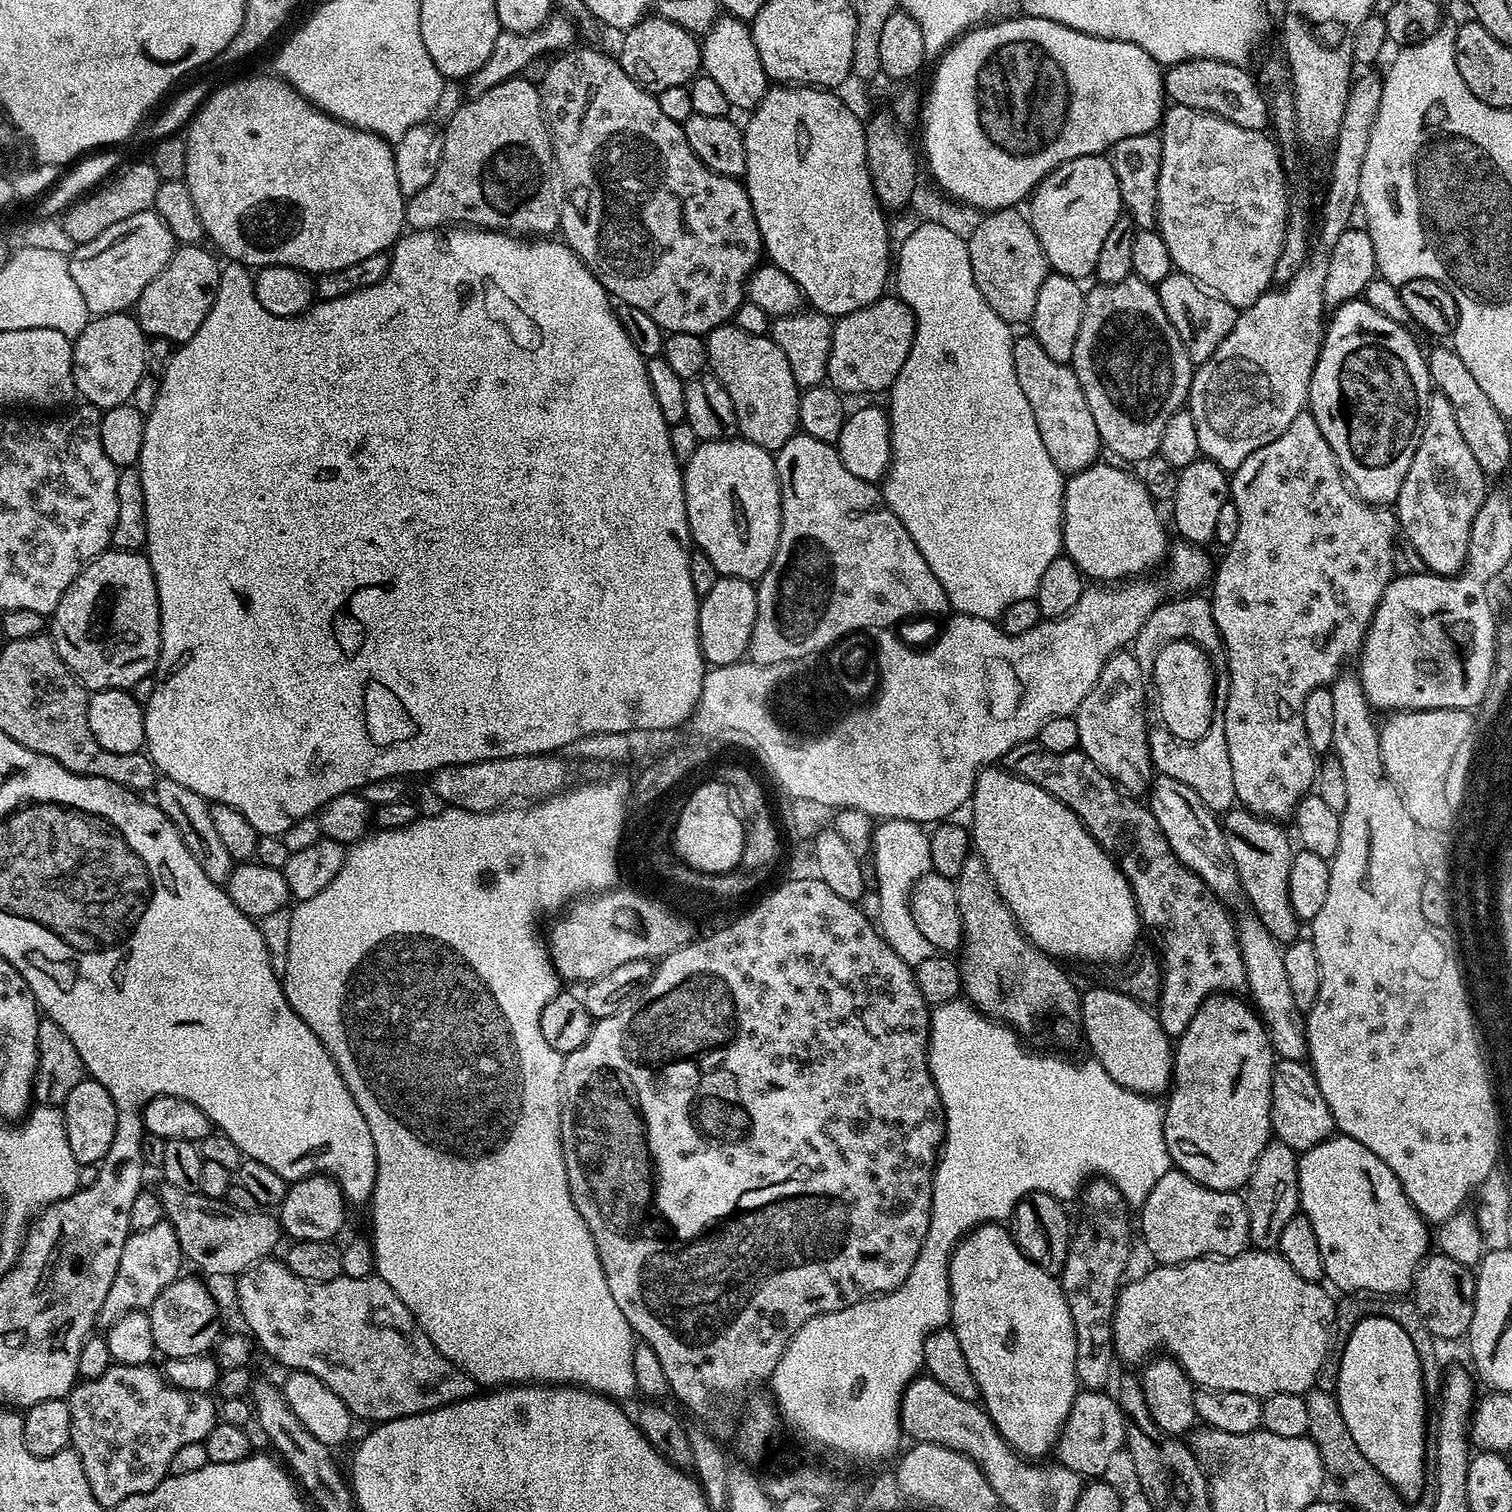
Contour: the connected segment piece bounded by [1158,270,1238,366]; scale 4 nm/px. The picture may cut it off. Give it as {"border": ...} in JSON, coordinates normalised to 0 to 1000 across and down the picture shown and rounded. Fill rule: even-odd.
{"border":[[[780,179],[774,180],[767,188],[766,192],[769,205],[771,205],[771,210],[774,210],[774,216],[779,218],[779,224],[782,224],[782,229],[784,229],[784,234],[788,237],[789,241],[796,241],[802,236],[803,231],[806,231],[808,224],[811,224],[811,221],[816,218],[819,204]]]}

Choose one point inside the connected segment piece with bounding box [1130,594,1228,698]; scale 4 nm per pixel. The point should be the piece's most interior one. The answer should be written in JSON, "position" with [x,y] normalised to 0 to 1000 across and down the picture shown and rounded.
{"position":[787,409]}

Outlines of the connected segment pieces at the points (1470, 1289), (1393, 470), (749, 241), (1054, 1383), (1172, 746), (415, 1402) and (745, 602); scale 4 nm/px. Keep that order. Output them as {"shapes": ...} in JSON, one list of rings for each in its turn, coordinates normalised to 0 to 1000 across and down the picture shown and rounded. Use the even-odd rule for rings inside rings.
{"shapes":[[[[945,830],[937,841],[933,857],[937,859],[935,864],[939,867],[943,880],[950,886],[970,884],[976,860],[976,845],[972,837],[962,835],[958,831]]],[[[901,197],[886,201],[880,209],[874,222],[873,236],[866,250],[864,269],[872,279],[872,284],[880,292],[882,303],[895,325],[905,333],[918,335],[925,329],[930,311],[938,298],[943,279],[944,263],[948,257],[942,233],[939,233],[929,215],[911,208]]],[[[380,32],[364,40],[364,45],[362,50],[357,56],[358,70],[360,71],[360,80],[362,82],[362,88],[365,89],[365,99],[368,103],[368,109],[373,120],[373,126],[374,132],[370,142],[370,153],[373,153],[372,158],[376,164],[380,167],[381,170],[392,179],[396,184],[397,188],[401,192],[410,201],[416,201],[422,202],[422,205],[425,205],[427,208],[430,208],[433,213],[439,218],[440,220],[450,220],[451,221],[459,221],[460,222],[466,222],[470,218],[475,216],[482,214],[486,210],[488,202],[492,200],[493,198],[493,188],[495,183],[500,179],[504,172],[505,167],[505,161],[501,152],[501,147],[499,144],[497,134],[495,130],[495,126],[491,121],[486,116],[476,116],[472,112],[467,110],[464,106],[456,99],[456,94],[454,94],[452,83],[446,81],[444,78],[440,78],[435,70],[434,63],[429,61],[425,57],[422,57],[411,46],[411,44],[407,39],[394,34],[393,33],[382,33]],[[418,75],[421,75],[421,90],[419,89],[413,89],[411,93],[410,90],[405,89],[403,90],[403,82],[409,81],[417,81]],[[425,99],[429,99],[429,108],[422,108],[425,107]],[[431,116],[439,116],[434,119]]],[[[657,808],[655,810],[648,810],[644,812],[630,827],[630,831],[627,835],[627,853],[630,859],[630,872],[628,878],[634,885],[634,890],[636,890],[636,896],[639,896],[639,903],[644,911],[644,914],[648,920],[649,931],[653,934],[653,937],[657,940],[657,943],[663,951],[673,960],[674,963],[678,964],[690,964],[696,960],[699,952],[701,952],[701,946],[704,944],[704,939],[708,935],[708,930],[710,927],[713,920],[713,913],[712,912],[712,904],[710,898],[712,897],[712,883],[710,882],[710,874],[708,872],[708,864],[705,864],[704,854],[701,853],[701,847],[696,842],[689,840],[683,833],[678,831],[677,827],[672,823],[669,819],[669,815],[663,809]]],[[[802,478],[797,487],[788,492],[776,488],[769,480],[762,480],[759,482],[759,493],[762,497],[763,509],[788,521],[802,538],[809,538],[818,531],[816,509],[813,509],[813,499],[811,496],[809,478]]],[[[178,832],[177,833],[171,833],[167,839],[164,839],[159,841],[156,849],[156,862],[159,864],[159,870],[161,872],[161,876],[167,887],[178,897],[180,899],[183,899],[187,904],[190,905],[193,907],[204,907],[208,909],[208,911],[210,911],[218,919],[221,919],[221,922],[224,922],[224,925],[228,929],[230,931],[233,937],[241,939],[246,939],[245,940],[253,940],[255,939],[263,939],[263,938],[269,938],[274,935],[279,935],[284,934],[288,931],[292,930],[298,930],[304,926],[308,926],[312,923],[315,923],[316,916],[312,911],[303,904],[300,901],[298,901],[294,897],[291,894],[287,890],[287,888],[284,888],[284,885],[275,877],[271,866],[266,861],[266,858],[263,858],[263,856],[261,856],[261,853],[258,853],[258,851],[255,851],[255,848],[253,848],[251,845],[245,843],[242,845],[234,845],[229,843],[221,845],[218,848],[202,848],[200,845],[197,845],[191,840],[185,832]]],[[[477,381],[475,385],[472,385],[470,393],[463,395],[462,406],[462,422],[466,440],[477,442],[490,438],[495,434],[501,403],[500,386],[498,384]]]]}

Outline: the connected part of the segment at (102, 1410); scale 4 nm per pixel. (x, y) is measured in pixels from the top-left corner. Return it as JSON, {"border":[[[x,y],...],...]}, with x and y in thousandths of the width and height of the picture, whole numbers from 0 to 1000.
{"border":[[[75,901],[67,909],[63,910],[61,913],[53,913],[44,924],[45,929],[46,930],[46,940],[48,941],[47,957],[53,962],[54,972],[57,972],[57,980],[60,980],[60,985],[62,985],[62,991],[65,991],[65,993],[69,999],[77,998],[81,993],[86,991],[89,988],[94,988],[95,987],[102,985],[102,983],[106,981],[109,976],[111,976],[111,970],[115,965],[115,961],[116,961],[120,956],[124,956],[125,954],[136,952],[139,948],[140,944],[144,940],[144,929],[140,923],[134,921],[124,921],[120,918],[116,918],[109,913],[108,908],[105,904],[101,904],[101,903],[100,901],[86,903],[85,902]]]}

